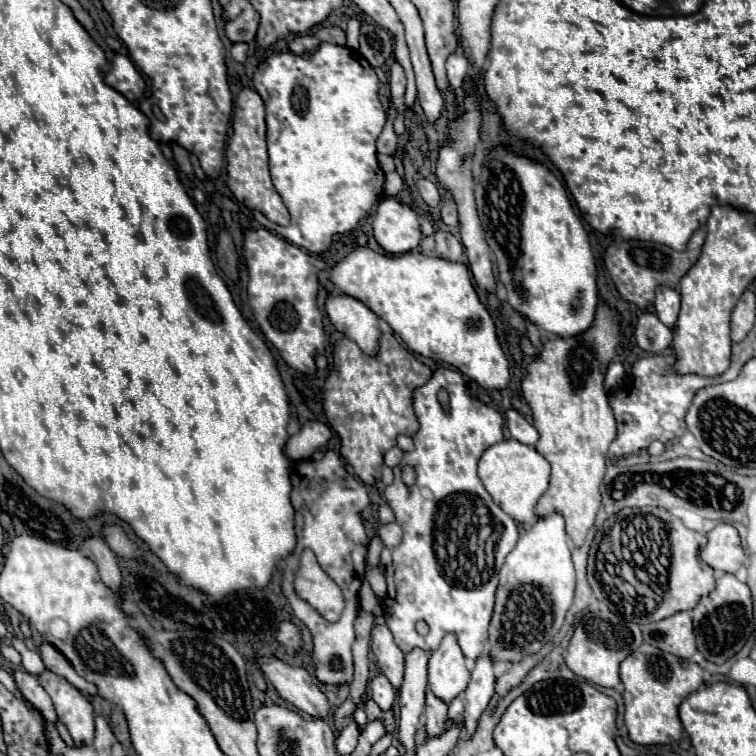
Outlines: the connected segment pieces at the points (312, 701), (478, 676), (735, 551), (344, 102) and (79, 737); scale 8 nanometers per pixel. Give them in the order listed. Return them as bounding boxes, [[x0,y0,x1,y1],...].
[[259,659,331,719],[463,655,495,737],[701,523,745,573],[253,43,387,253],[39,671,95,747]]

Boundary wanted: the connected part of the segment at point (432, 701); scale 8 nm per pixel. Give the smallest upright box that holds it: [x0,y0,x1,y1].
[425,695,447,737]

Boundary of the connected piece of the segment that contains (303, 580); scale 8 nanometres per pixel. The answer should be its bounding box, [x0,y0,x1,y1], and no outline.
[294,551,343,623]

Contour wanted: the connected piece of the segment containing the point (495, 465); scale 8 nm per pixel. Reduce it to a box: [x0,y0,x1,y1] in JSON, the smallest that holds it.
[479,441,549,523]

